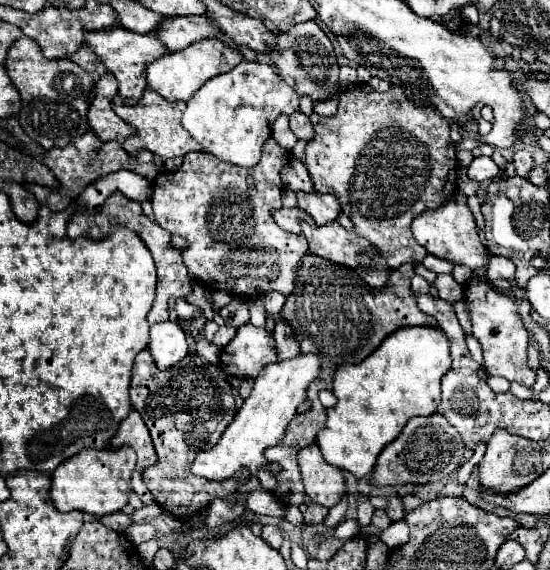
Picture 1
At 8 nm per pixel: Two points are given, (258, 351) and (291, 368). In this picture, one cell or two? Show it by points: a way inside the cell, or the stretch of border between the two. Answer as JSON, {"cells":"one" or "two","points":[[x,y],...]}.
{"cells":"two","points":[[254,380],[260,374],[260,371],[262,371],[262,369],[264,369],[264,367],[267,364],[275,363],[277,360]]}

